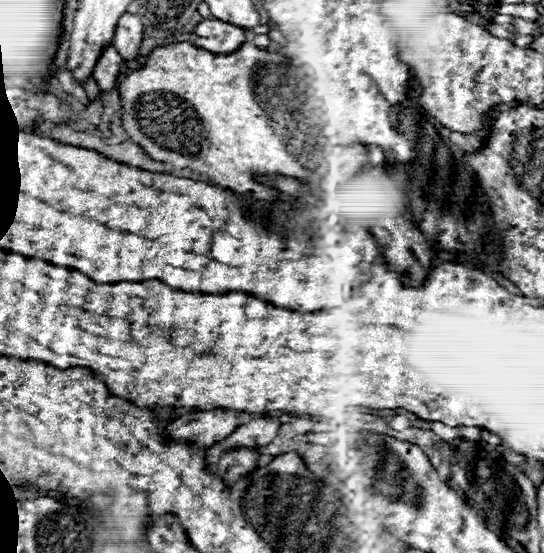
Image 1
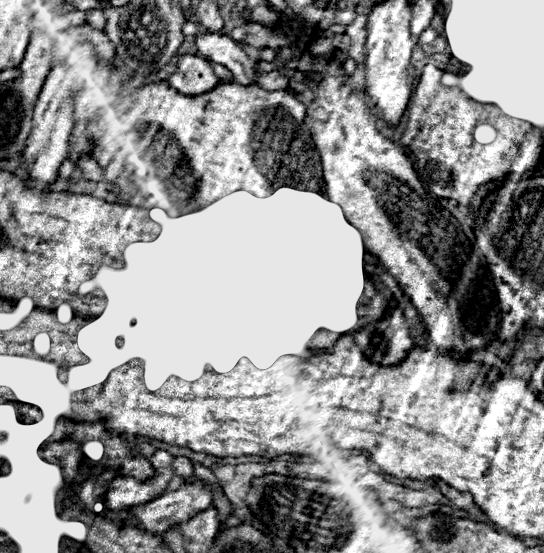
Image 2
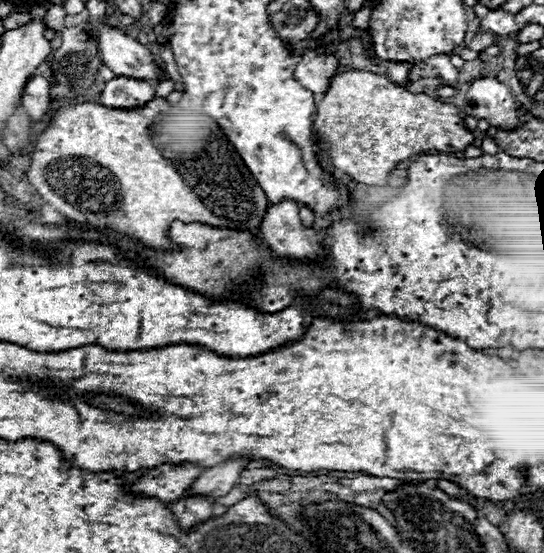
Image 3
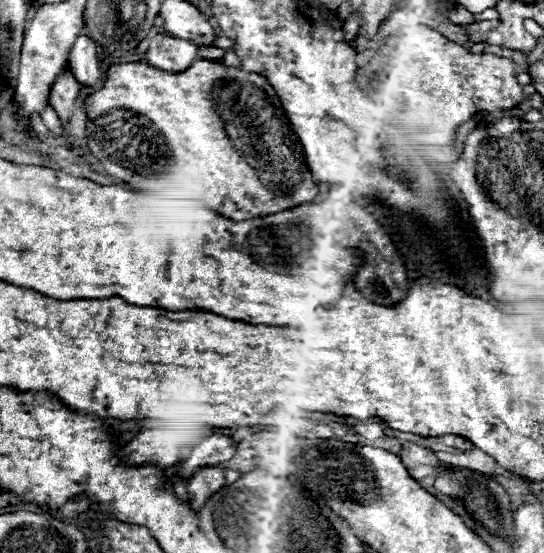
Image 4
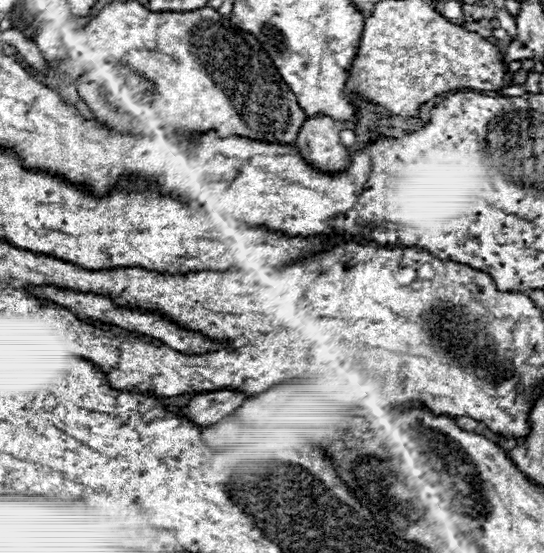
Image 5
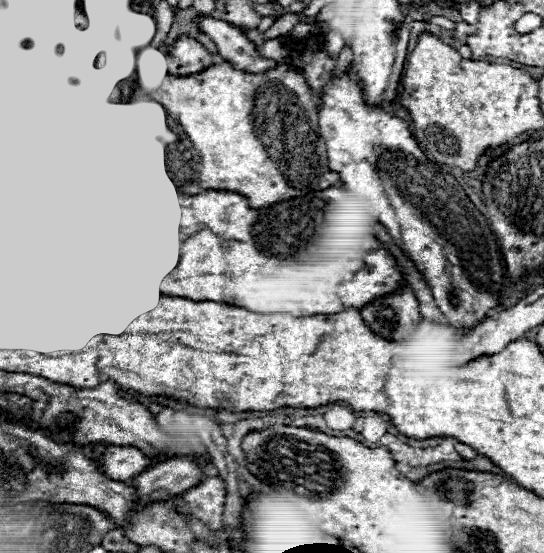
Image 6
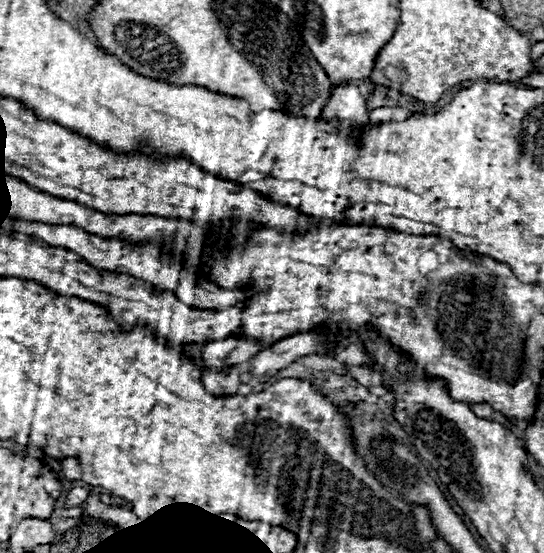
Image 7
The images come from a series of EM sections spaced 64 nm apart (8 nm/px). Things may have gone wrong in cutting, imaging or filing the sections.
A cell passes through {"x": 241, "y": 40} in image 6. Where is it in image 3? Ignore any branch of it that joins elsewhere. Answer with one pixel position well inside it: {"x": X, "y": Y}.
{"x": 124, "y": 55}

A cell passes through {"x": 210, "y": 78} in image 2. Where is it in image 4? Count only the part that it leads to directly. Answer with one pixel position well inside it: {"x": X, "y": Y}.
{"x": 169, "y": 53}

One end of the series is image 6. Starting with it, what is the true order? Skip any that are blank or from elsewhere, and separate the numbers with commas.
6, 2, 4, 1, 3, 5, 7

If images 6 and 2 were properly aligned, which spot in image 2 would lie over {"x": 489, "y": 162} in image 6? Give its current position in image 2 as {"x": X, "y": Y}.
{"x": 493, "y": 203}

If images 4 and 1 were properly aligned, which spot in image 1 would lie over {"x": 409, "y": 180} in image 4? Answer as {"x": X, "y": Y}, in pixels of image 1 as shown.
{"x": 446, "y": 170}

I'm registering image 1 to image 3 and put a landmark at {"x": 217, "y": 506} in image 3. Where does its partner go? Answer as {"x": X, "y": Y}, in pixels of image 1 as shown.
{"x": 262, "y": 452}

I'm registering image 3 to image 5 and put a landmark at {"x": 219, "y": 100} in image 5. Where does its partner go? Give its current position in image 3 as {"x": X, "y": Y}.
{"x": 174, "y": 187}

